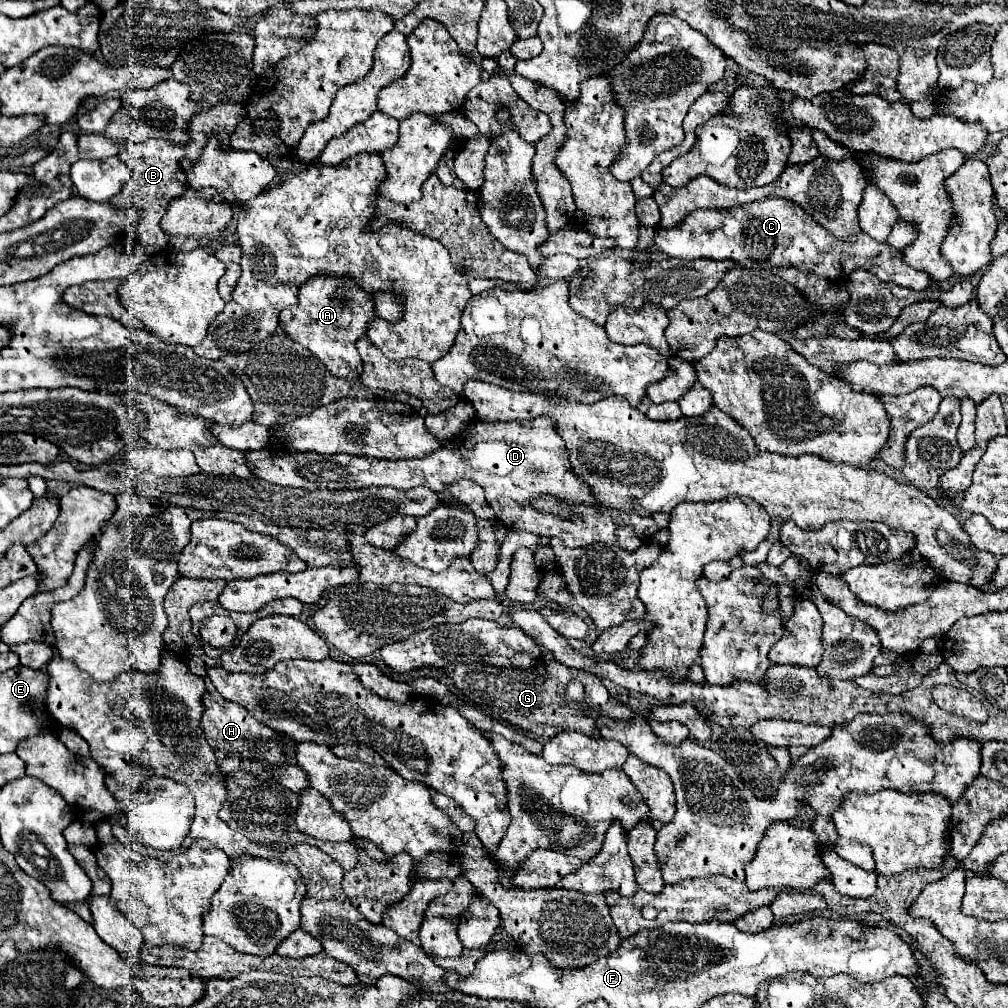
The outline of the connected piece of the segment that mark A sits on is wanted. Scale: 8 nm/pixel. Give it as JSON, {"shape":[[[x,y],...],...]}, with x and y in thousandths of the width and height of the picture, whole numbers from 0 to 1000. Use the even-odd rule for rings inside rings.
{"shape":[[[316,273],[309,275],[309,279],[303,279],[297,285],[295,297],[295,303],[291,303],[289,307],[281,307],[277,313],[277,320],[283,330],[291,338],[297,338],[301,344],[305,344],[316,358],[324,362],[330,372],[346,378],[356,376],[356,370],[360,366],[352,340],[354,336],[364,332],[364,324],[370,318],[372,301],[368,293],[356,287],[356,283],[348,279],[348,275]]]}

